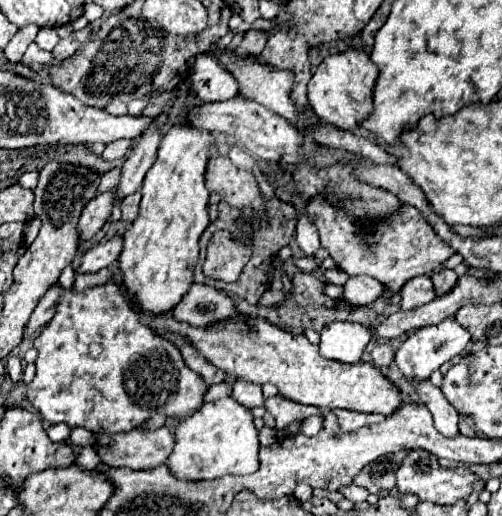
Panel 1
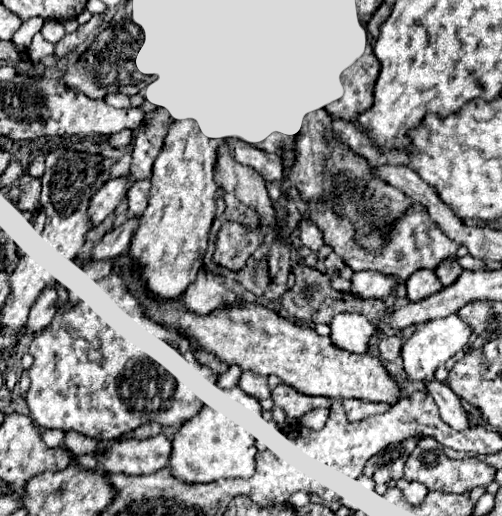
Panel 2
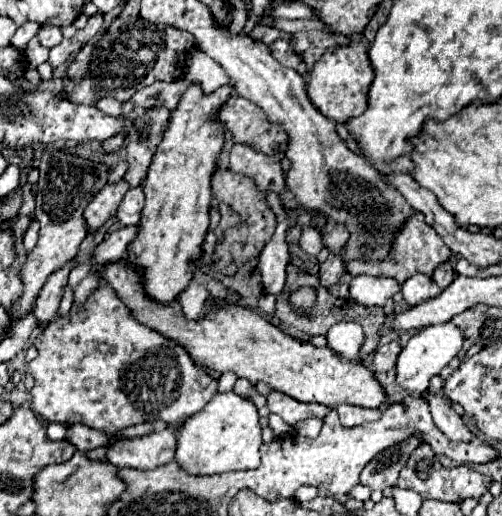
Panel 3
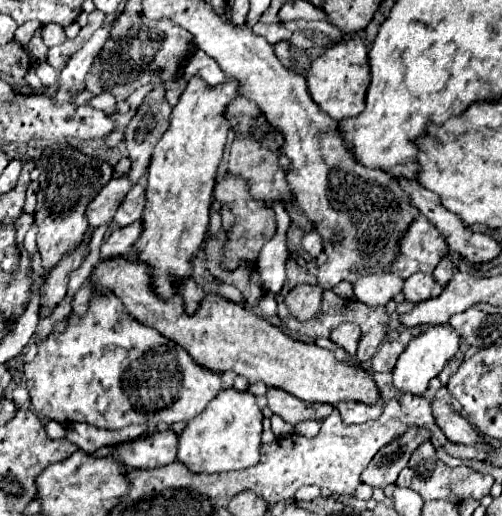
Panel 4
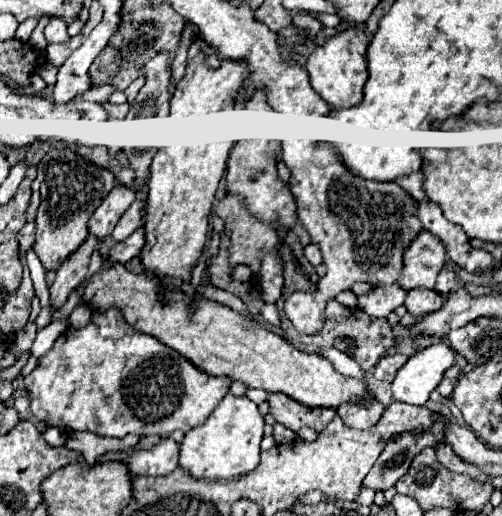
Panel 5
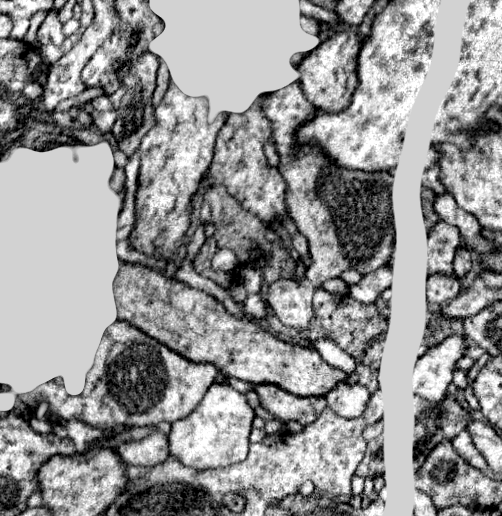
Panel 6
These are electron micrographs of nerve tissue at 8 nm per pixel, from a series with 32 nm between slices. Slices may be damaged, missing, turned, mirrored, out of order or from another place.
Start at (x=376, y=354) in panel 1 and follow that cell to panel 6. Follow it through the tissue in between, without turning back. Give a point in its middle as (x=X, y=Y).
(x=374, y=355)

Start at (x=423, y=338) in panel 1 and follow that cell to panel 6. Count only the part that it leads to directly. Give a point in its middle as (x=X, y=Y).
(x=433, y=373)

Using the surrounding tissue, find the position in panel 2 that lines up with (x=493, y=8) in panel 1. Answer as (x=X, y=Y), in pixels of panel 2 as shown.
(x=494, y=7)

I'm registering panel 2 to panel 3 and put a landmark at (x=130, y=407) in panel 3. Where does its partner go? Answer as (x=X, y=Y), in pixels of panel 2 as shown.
(x=126, y=413)

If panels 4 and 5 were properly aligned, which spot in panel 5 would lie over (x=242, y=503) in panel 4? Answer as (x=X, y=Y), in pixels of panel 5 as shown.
(x=242, y=510)

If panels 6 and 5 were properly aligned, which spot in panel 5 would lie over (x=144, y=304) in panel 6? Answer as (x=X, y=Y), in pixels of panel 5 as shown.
(x=163, y=316)

